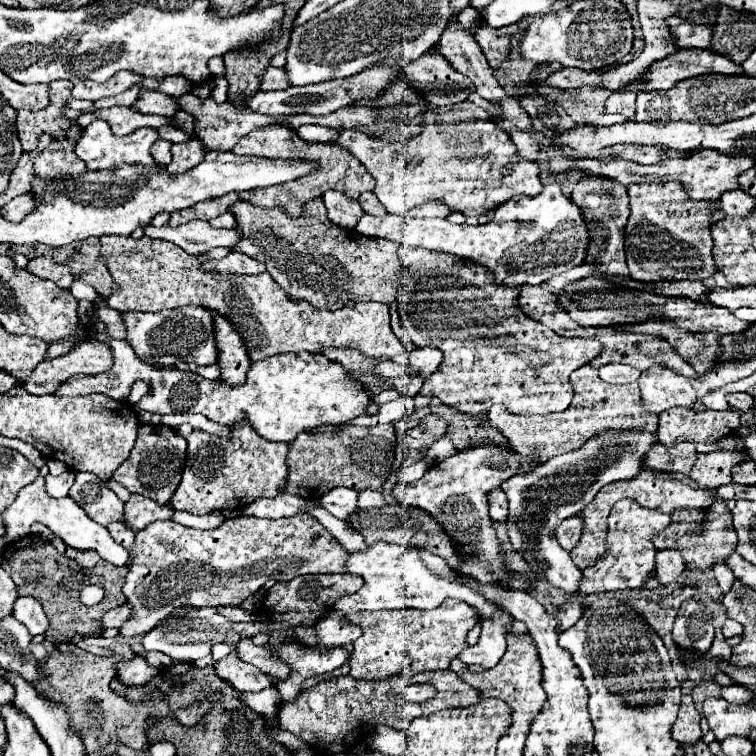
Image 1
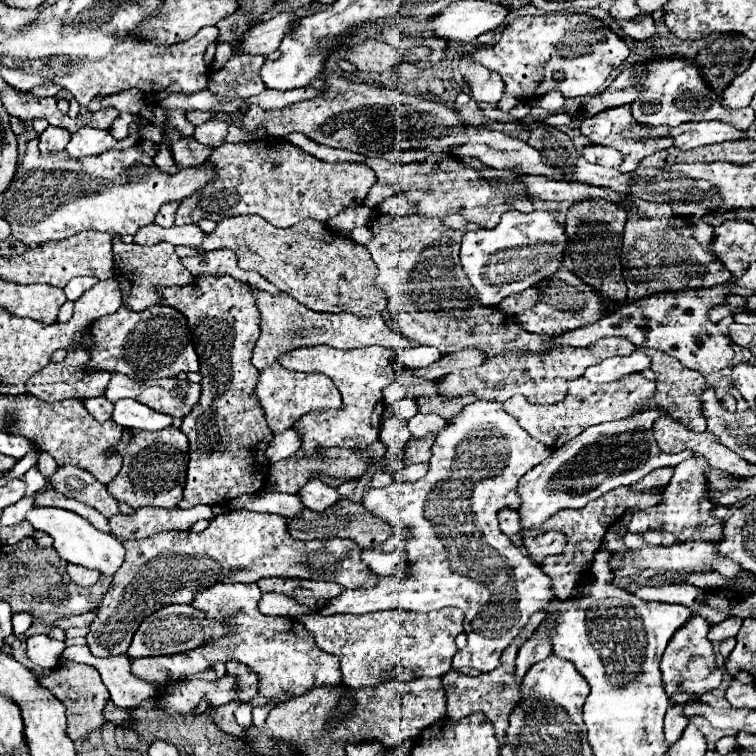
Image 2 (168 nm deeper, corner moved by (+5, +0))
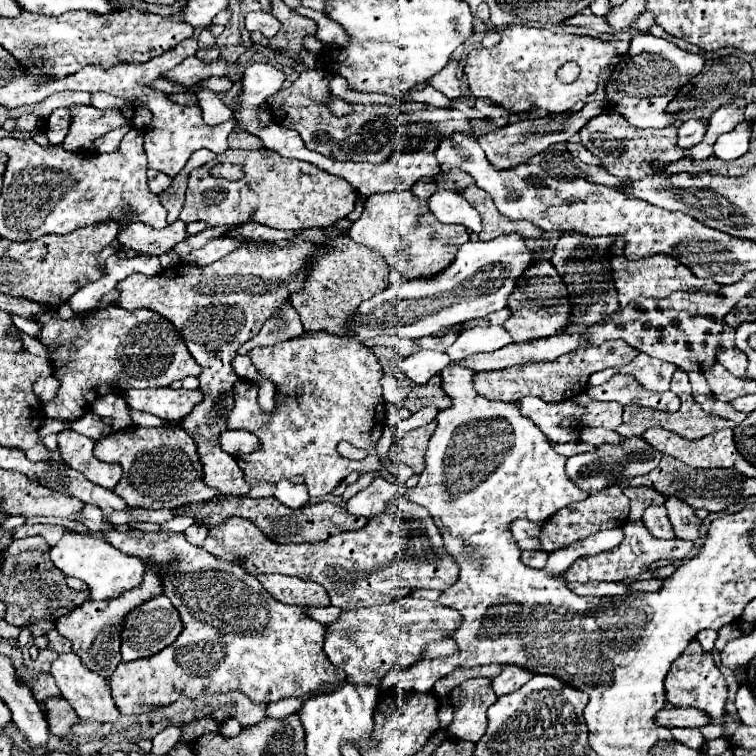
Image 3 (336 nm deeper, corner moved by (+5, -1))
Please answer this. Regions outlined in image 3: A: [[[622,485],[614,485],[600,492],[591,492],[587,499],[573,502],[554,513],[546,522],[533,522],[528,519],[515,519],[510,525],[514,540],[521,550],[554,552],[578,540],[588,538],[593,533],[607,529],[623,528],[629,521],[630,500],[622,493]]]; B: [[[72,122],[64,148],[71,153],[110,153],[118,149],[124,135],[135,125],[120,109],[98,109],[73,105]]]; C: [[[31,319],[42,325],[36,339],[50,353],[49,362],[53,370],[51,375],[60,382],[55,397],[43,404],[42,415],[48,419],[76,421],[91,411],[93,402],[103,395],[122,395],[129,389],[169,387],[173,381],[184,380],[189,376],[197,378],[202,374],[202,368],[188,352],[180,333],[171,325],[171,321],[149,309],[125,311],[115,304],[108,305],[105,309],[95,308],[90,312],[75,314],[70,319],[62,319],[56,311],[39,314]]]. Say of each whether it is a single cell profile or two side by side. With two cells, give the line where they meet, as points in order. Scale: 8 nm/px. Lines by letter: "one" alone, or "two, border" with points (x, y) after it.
A: two, border (544, 522), (539, 536), (542, 550)
B: two, border (131, 122), (109, 130), (98, 137), (89, 146), (88, 152)
C: one

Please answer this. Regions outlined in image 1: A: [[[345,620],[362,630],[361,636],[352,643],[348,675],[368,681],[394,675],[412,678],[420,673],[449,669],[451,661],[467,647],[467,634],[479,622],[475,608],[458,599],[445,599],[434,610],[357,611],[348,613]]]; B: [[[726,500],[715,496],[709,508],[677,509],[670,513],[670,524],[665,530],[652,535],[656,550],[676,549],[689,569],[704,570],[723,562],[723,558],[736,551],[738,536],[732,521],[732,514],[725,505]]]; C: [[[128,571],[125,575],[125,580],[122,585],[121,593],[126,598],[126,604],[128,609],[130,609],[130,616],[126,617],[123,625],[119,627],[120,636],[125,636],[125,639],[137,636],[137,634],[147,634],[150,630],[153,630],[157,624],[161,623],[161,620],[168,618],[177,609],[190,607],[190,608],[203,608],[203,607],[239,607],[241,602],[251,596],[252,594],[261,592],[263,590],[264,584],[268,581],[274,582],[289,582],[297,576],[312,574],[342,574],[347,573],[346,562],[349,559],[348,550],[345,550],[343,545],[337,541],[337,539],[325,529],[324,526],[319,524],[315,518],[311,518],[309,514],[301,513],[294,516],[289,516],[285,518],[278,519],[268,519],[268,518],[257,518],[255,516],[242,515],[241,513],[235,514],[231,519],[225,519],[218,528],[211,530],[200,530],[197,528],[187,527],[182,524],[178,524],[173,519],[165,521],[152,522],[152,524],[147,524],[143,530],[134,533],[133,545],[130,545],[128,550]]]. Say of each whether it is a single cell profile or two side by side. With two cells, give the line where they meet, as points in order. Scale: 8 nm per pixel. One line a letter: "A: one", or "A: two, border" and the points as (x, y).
A: one
B: one
C: one

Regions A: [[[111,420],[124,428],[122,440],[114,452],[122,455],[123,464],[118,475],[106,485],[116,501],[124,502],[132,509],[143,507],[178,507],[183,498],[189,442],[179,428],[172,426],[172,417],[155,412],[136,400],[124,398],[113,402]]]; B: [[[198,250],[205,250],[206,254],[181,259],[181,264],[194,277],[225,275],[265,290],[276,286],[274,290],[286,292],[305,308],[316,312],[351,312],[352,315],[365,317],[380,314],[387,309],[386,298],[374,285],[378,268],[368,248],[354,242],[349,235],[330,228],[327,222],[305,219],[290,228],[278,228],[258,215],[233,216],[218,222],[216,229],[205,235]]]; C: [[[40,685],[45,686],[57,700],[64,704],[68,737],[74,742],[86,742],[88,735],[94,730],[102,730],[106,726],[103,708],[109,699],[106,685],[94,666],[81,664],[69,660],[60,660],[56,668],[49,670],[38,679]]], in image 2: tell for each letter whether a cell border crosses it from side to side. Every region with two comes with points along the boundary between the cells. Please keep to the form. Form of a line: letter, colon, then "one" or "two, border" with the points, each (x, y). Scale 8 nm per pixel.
A: two, border (171, 426), (155, 431), (137, 428), (124, 429)
B: two, border (206, 251), (222, 247), (231, 249), (241, 267), (245, 270), (257, 271), (270, 285)
C: one

